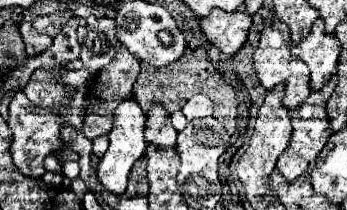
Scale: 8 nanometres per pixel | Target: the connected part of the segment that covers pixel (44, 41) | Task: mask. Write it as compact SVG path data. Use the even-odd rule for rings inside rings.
M21 22L19 32L21 32L21 36L23 36L23 42L25 42L25 46L27 46L27 54L29 54L29 56L37 56L37 54L49 50L51 44L53 44L53 38L39 34L39 32L31 26L31 22Z

